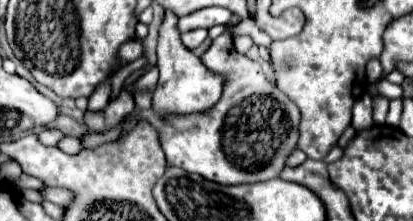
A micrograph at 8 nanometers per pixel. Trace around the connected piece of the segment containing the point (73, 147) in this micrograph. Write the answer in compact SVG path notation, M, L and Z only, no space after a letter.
M64 136L58 143L57 147L63 152L75 155L81 151L81 145L79 141L69 140L69 136Z

